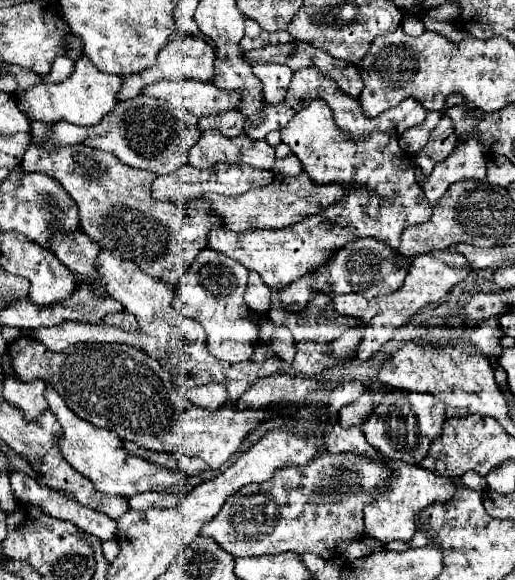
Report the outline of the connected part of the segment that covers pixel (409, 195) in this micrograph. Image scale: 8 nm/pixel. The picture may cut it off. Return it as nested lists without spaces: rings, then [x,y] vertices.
[[[321,99],[309,103],[309,107],[299,111],[287,123],[287,127],[281,129],[281,139],[299,157],[305,173],[315,183],[348,183],[348,175],[357,175],[359,169],[363,169],[363,173],[367,171],[370,179],[365,181],[365,177],[363,177],[361,181],[355,181],[357,187],[353,187],[353,195],[347,195],[341,203],[337,203],[337,207],[327,207],[325,211],[321,211],[317,215],[301,219],[293,227],[285,227],[285,229],[277,229],[277,231],[247,231],[247,233],[235,233],[229,229],[221,229],[221,231],[213,231],[209,235],[209,247],[213,247],[215,251],[221,251],[223,255],[229,255],[231,259],[237,259],[249,271],[257,271],[261,275],[261,279],[265,279],[263,283],[271,289],[287,287],[295,279],[299,279],[299,277],[315,271],[319,265],[327,263],[331,259],[331,255],[335,255],[347,243],[353,243],[363,237],[373,237],[377,241],[383,241],[385,245],[391,247],[391,251],[395,255],[393,263],[399,269],[405,269],[405,271],[411,269],[413,259],[407,259],[399,253],[401,233],[409,225],[429,221],[431,213],[433,213],[433,205],[425,199],[425,195],[421,195],[421,187],[417,187],[417,181],[415,181],[413,163],[401,151],[397,139],[389,139],[389,135],[369,135],[369,139],[365,139],[365,143],[349,143],[349,139],[345,139],[345,135],[341,135],[341,131],[337,131],[337,127],[333,127],[333,113],[329,111],[329,107],[325,107],[325,103],[321,103]]]

